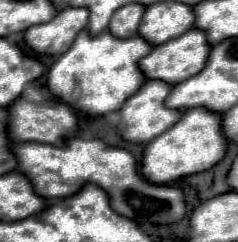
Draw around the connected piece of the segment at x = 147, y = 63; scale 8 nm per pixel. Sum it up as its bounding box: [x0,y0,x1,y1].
[139,28,209,86]

